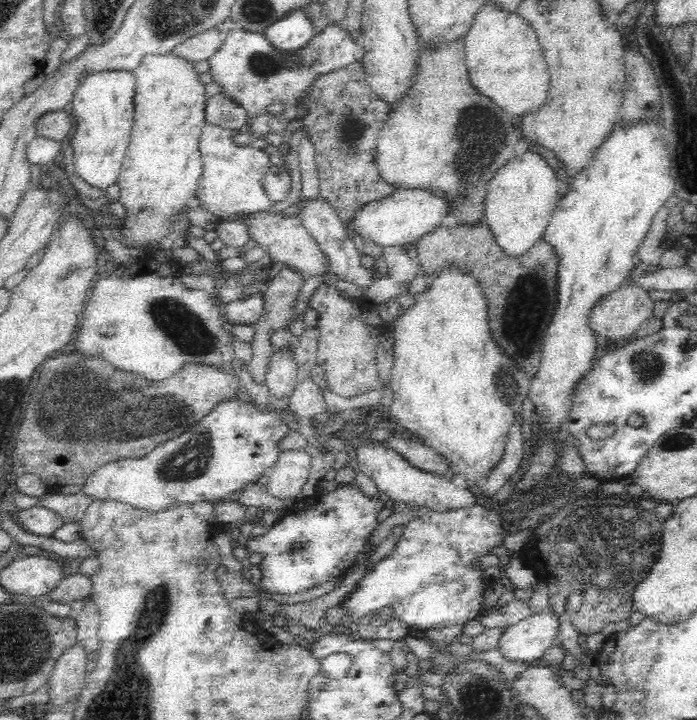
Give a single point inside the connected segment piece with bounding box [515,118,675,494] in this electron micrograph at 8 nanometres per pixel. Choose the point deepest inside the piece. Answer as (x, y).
(596, 228)

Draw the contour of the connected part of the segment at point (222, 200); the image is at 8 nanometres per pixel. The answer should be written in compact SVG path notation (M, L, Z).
M206 124L199 136L199 151L202 155L203 172L198 181L195 203L202 205L202 209L214 213L219 222L222 220L236 220L238 215L244 213L252 214L271 210L271 202L264 190L264 178L270 174L274 168L270 165L270 154L262 149L245 146L241 147L234 142L234 136L239 131L233 128L221 127L214 124Z

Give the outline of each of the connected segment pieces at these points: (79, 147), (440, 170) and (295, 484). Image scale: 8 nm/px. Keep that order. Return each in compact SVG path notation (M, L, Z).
M116 69L87 70L77 78L71 96L76 116L76 133L71 141L74 150L72 168L78 176L102 191L118 180L124 151L134 122L135 76L132 71Z
M465 38L450 42L419 42L414 76L405 93L394 102L386 124L381 126L377 138L378 173L398 188L440 189L452 203L449 222L474 223L484 218L482 204L486 187L499 166L514 154L521 139L515 127L515 117L501 110L495 102L476 90L470 82L465 63Z
M281 450L267 484L271 496L295 500L309 478L311 457L304 450Z

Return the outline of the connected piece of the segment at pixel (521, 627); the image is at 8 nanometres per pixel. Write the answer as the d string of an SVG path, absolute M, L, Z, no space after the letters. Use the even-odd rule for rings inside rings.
M553 609L545 610L542 614L528 615L512 626L504 630L498 642L498 650L508 661L528 661L530 663L540 661L540 658L552 645L557 644L558 632L560 632L560 618L565 614L558 614Z

